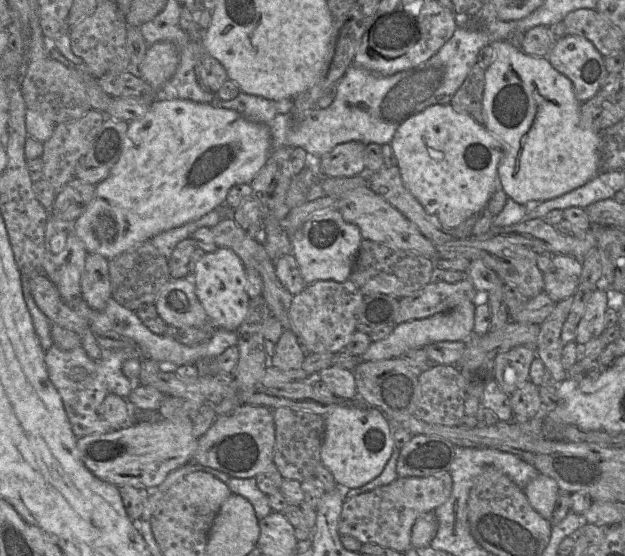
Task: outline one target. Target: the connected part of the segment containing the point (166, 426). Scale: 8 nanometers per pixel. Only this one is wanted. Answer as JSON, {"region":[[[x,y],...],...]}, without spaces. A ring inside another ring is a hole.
{"region":[[[139,421],[103,434],[78,437],[76,446],[84,465],[99,479],[116,485],[143,487],[153,490],[158,487],[169,473],[191,461],[198,438],[193,434],[192,421]]]}

